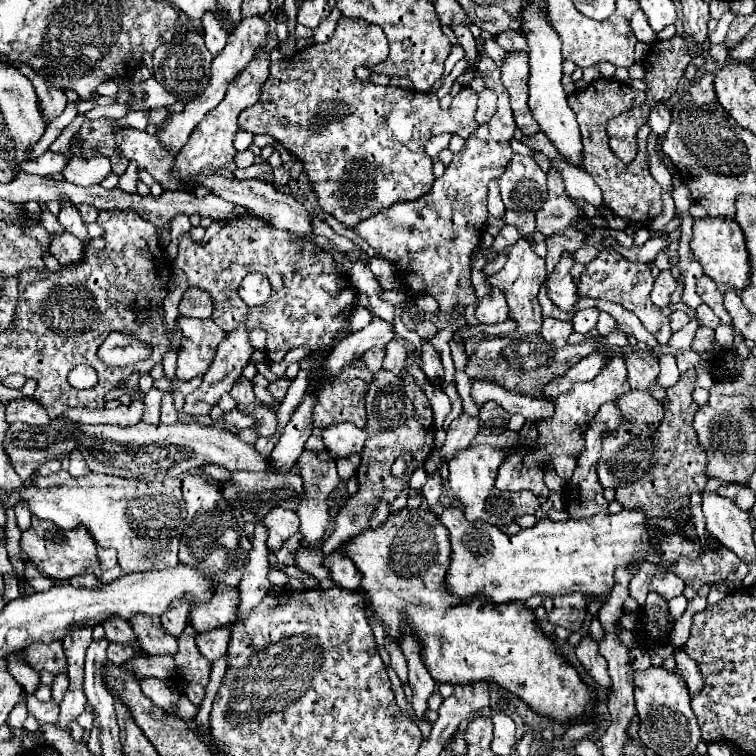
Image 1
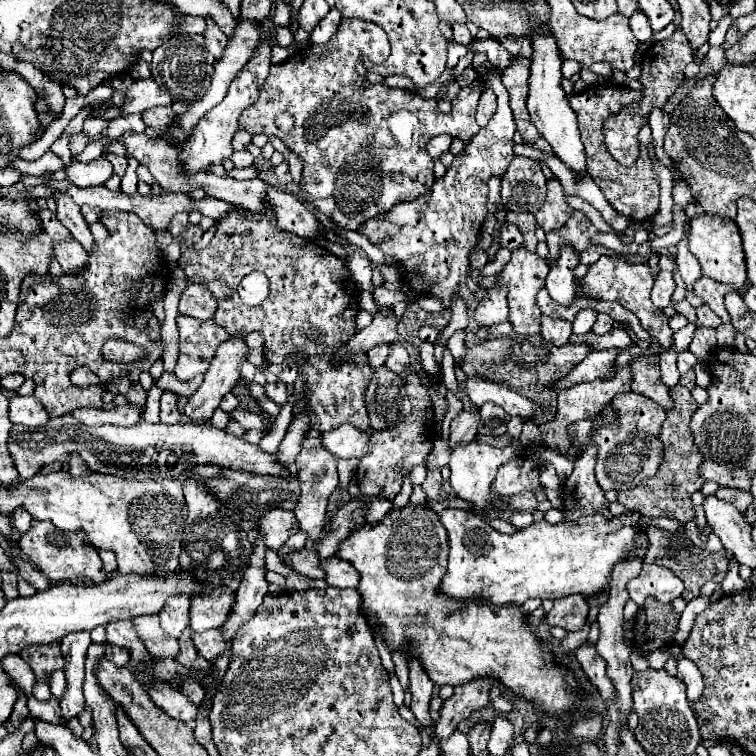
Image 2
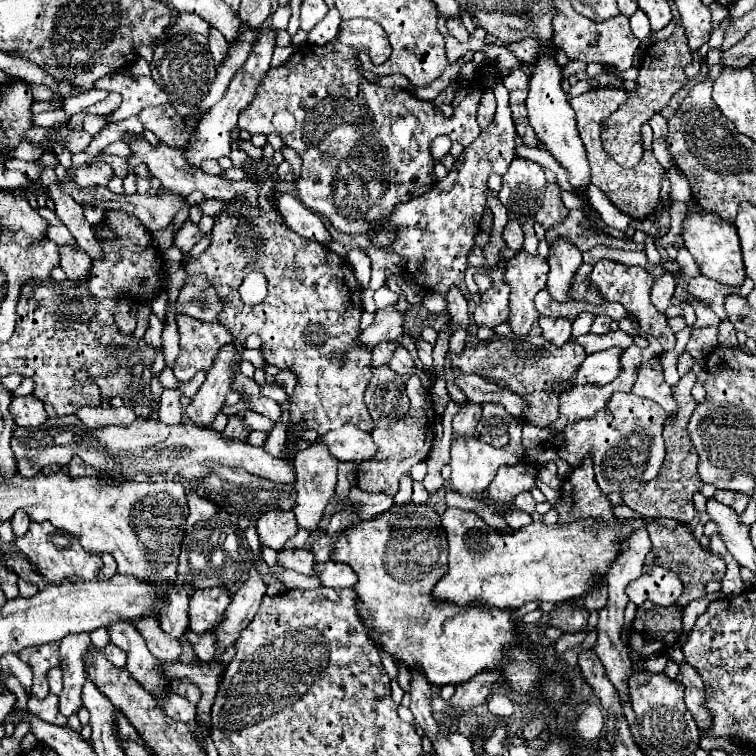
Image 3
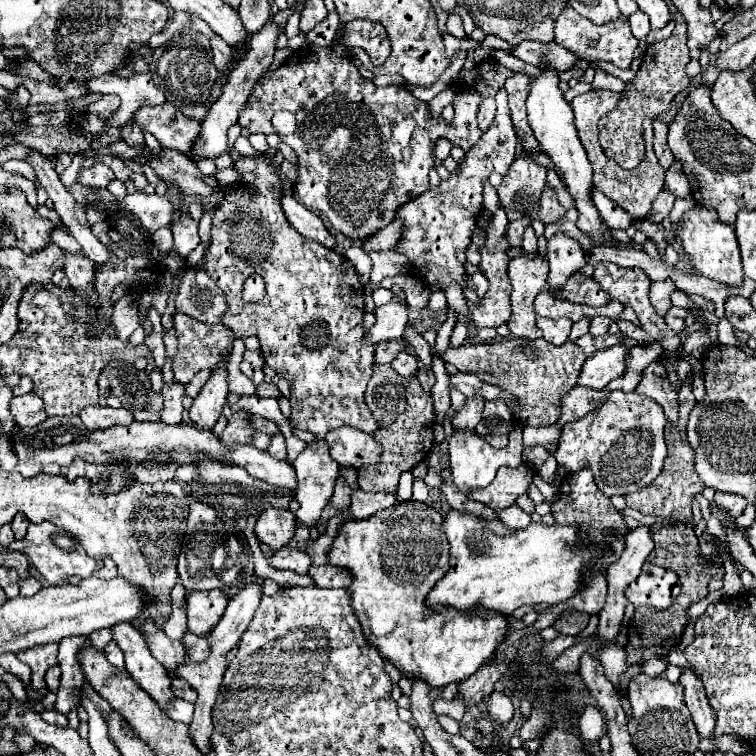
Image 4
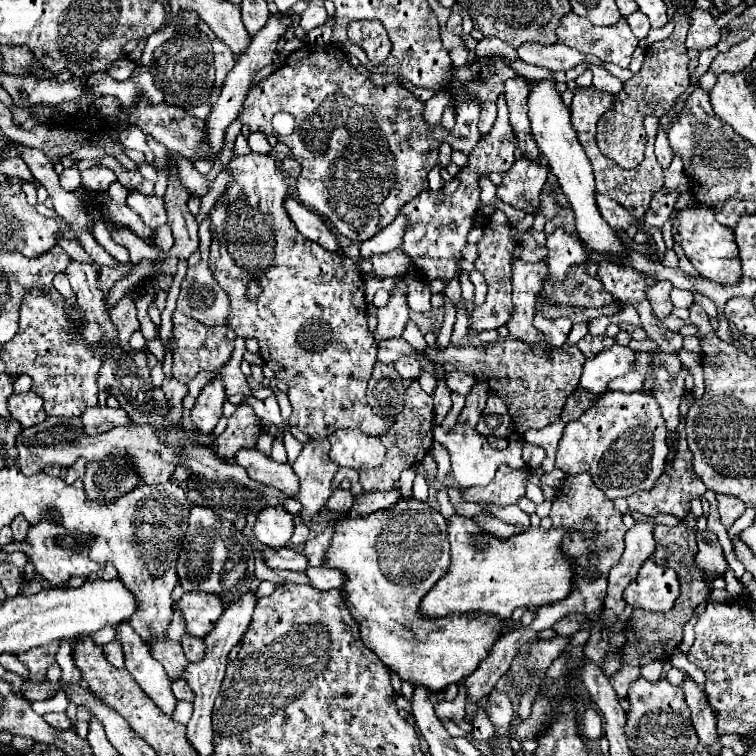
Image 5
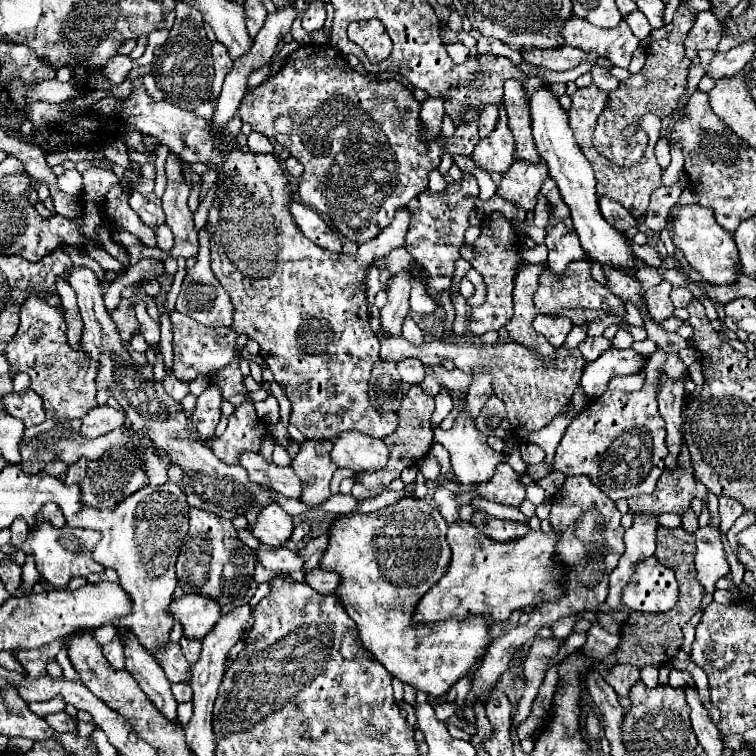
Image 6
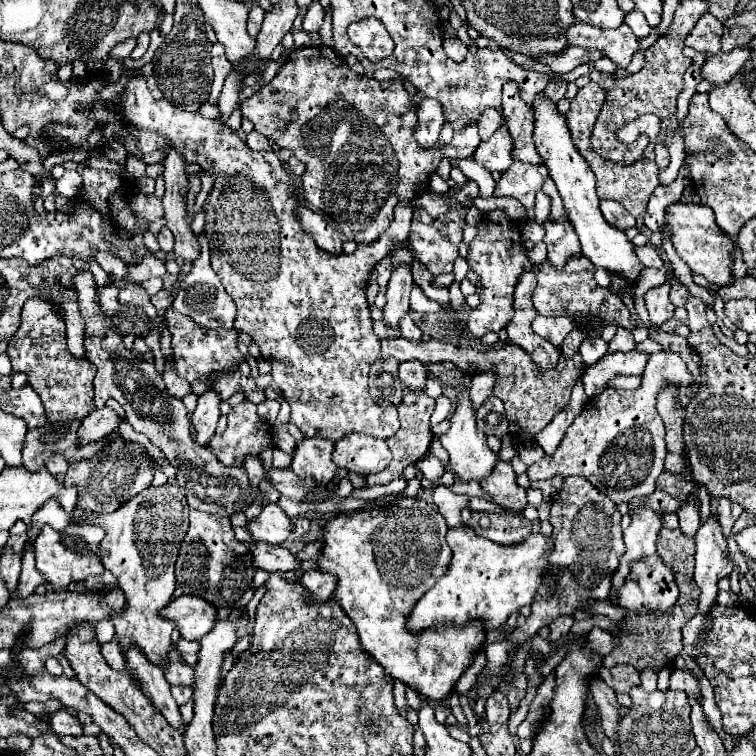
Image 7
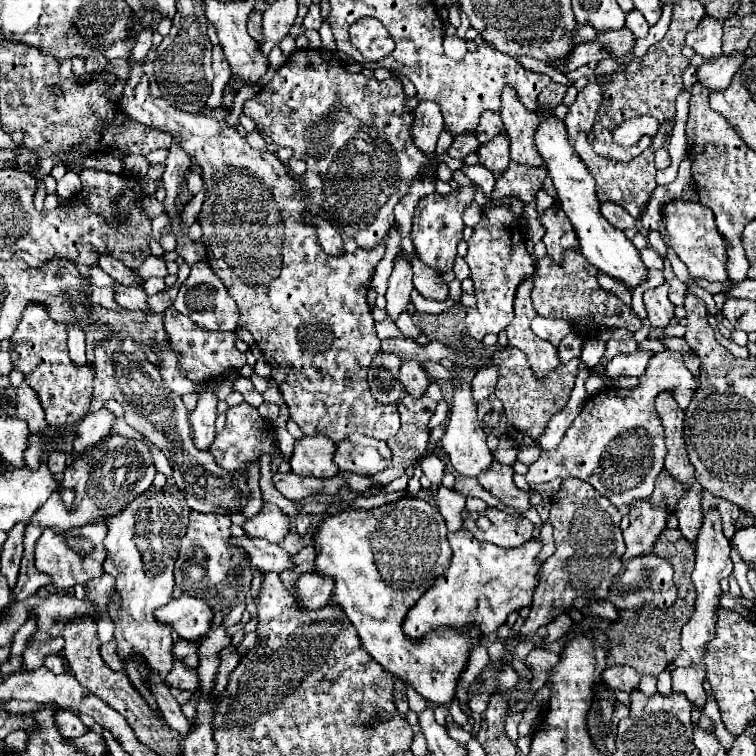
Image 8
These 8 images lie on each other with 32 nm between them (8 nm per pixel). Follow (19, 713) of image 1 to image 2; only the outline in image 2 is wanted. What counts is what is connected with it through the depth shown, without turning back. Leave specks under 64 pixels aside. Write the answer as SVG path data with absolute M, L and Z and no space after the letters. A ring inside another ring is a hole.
M13 679L12 684L19 689L19 698L14 705L9 721L15 728L18 728L25 718L29 716L29 710L27 708L27 696L21 691L20 687Z

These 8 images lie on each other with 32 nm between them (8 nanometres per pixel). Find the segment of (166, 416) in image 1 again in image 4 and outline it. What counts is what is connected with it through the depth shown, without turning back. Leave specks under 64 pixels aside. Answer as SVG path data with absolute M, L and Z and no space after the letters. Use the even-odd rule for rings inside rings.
M180 382L174 384L164 384L162 386L162 396L164 396L164 412L162 412L162 422L164 424L180 424L182 422L182 398L186 390Z

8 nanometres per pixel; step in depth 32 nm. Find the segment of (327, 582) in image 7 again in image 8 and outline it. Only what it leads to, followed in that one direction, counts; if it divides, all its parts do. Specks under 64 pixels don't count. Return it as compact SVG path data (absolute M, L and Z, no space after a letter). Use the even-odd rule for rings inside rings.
M316 572L302 574L294 584L294 592L296 592L300 608L316 610L316 608L326 606L330 602L332 586L334 586L332 578L324 578Z

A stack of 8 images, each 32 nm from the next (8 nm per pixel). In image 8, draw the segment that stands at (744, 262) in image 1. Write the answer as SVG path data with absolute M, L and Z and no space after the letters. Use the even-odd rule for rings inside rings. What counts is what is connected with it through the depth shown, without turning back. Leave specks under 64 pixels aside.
M670 200L662 206L660 232L666 246L670 246L676 252L676 256L686 264L692 278L704 278L708 282L728 282L726 242L716 230L710 208L704 208L698 202L690 200Z

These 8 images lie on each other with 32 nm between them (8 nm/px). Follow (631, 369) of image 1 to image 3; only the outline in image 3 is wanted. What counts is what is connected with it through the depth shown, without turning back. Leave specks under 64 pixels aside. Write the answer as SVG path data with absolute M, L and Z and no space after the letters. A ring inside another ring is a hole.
M654 358L648 364L640 366L638 380L636 380L632 392L658 402L668 416L676 416L676 412L678 412L672 386L664 380L664 374L662 374L662 370L658 366L658 358Z

